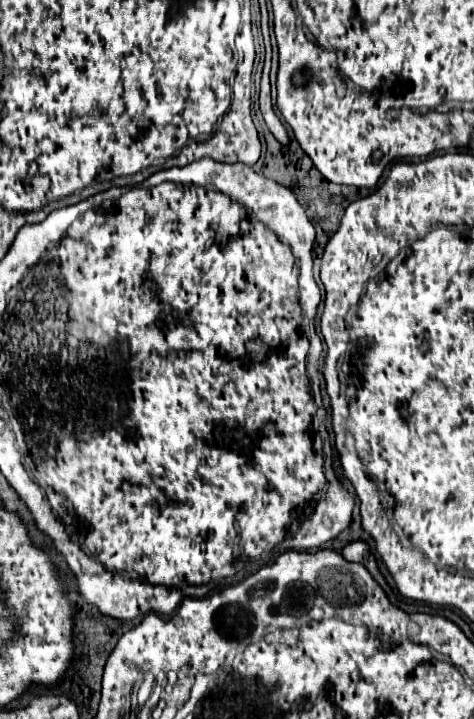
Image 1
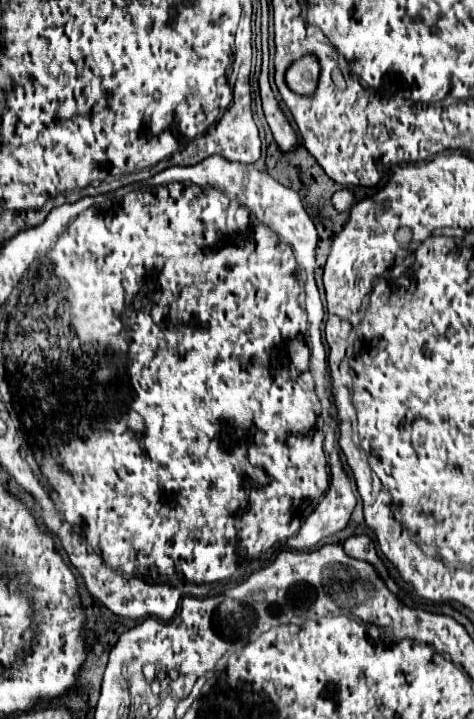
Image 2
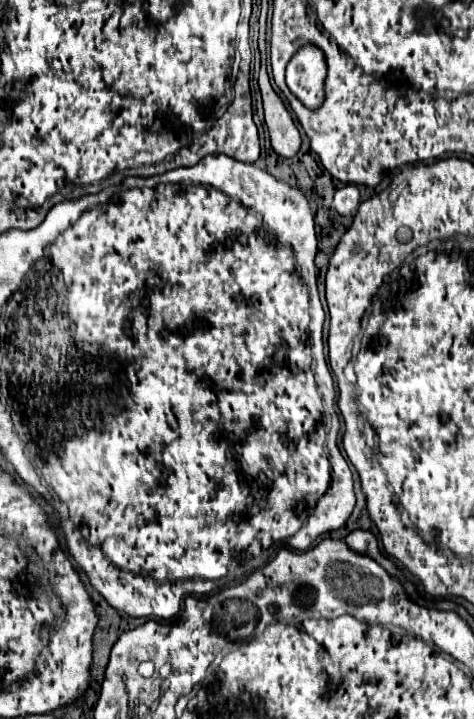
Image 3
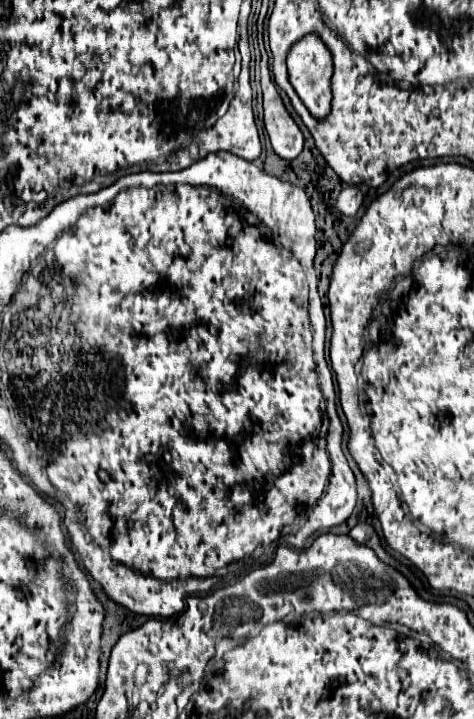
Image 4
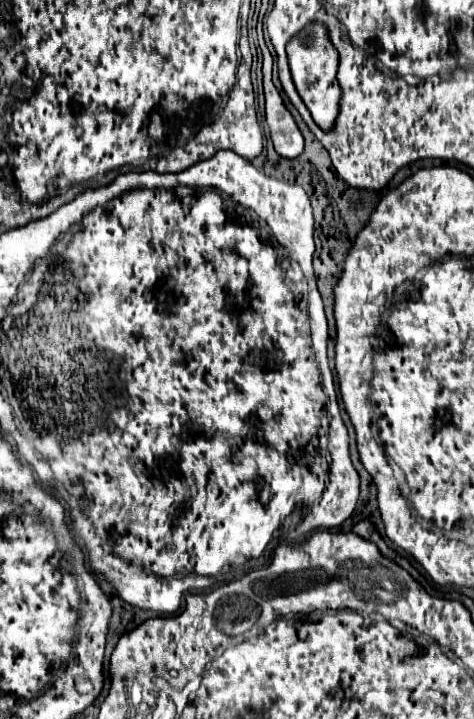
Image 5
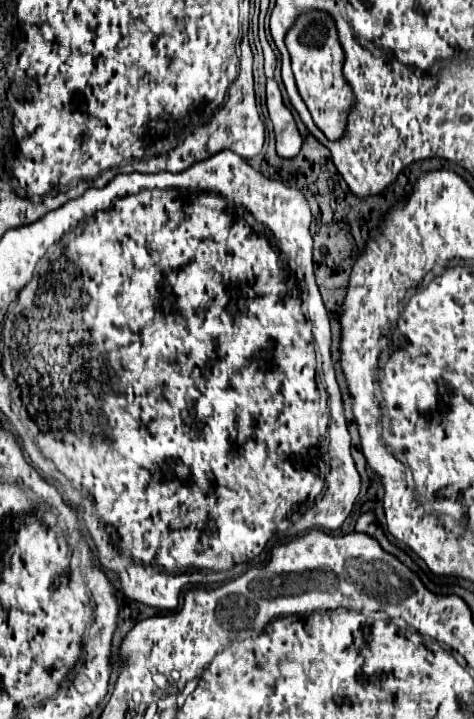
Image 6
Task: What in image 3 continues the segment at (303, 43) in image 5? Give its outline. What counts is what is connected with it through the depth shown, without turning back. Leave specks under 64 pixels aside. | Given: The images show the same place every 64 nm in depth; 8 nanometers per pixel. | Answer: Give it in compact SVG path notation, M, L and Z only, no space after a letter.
M306 44L286 66L286 84L298 96L306 108L320 108L324 102L324 80L326 80L326 58L320 48Z

